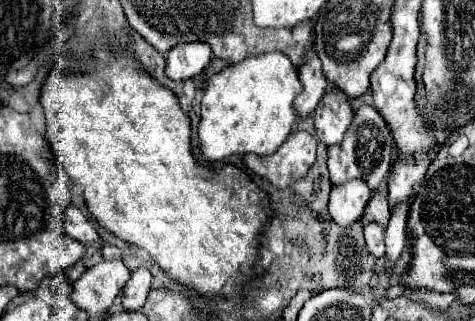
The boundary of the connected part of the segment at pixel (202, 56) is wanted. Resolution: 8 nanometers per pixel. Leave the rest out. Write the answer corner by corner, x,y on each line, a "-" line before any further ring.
207,43
177,45
167,55
165,75
175,81
185,81
199,75
211,61
211,47

